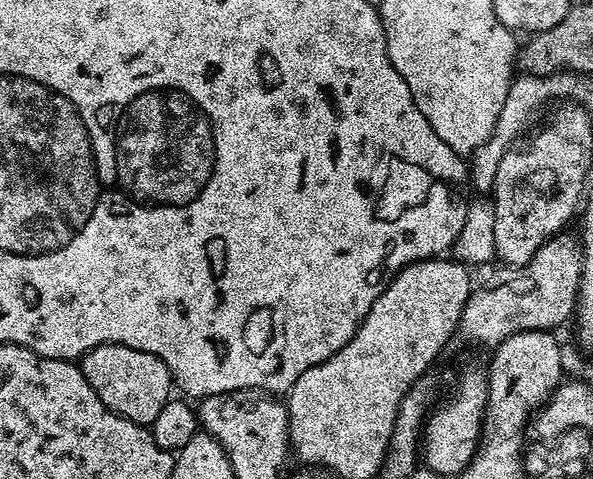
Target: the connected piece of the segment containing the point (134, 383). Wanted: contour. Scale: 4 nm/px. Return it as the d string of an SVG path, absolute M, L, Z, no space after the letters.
M110 342L93 348L88 354L83 355L81 369L83 375L89 380L93 392L97 392L101 404L108 406L114 414L119 414L131 422L136 422L139 426L150 427L151 422L157 420L161 408L165 408L165 404L171 401L173 397L171 373L163 361L149 352L141 352L137 348L129 348L125 344Z

